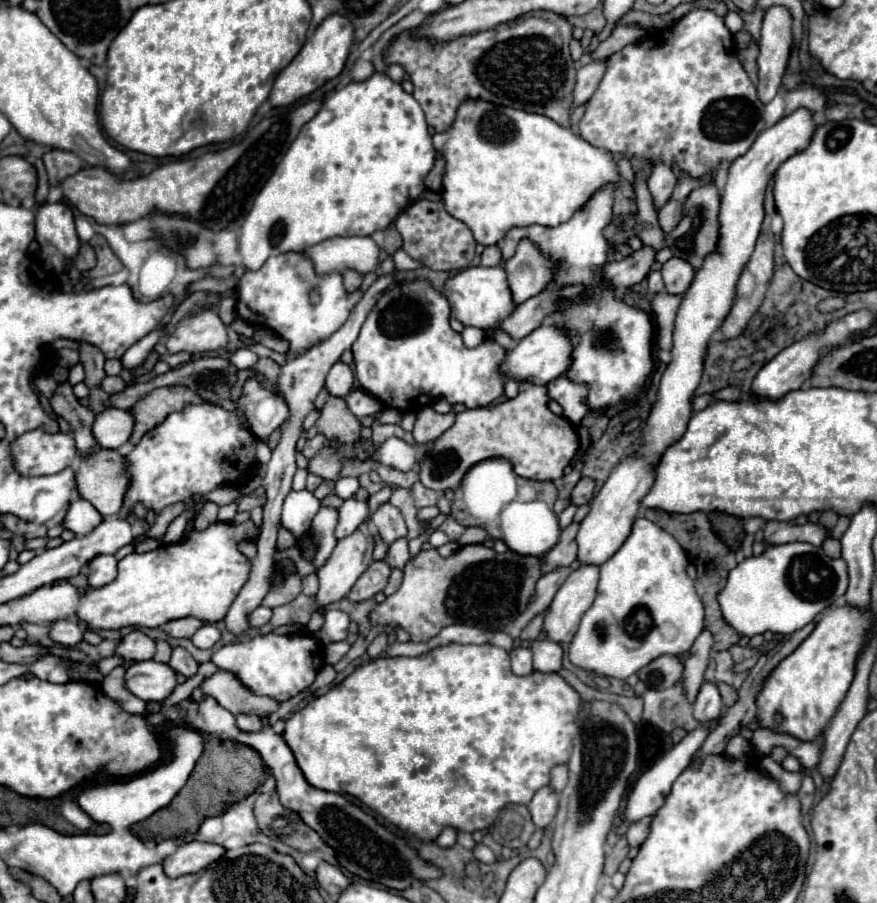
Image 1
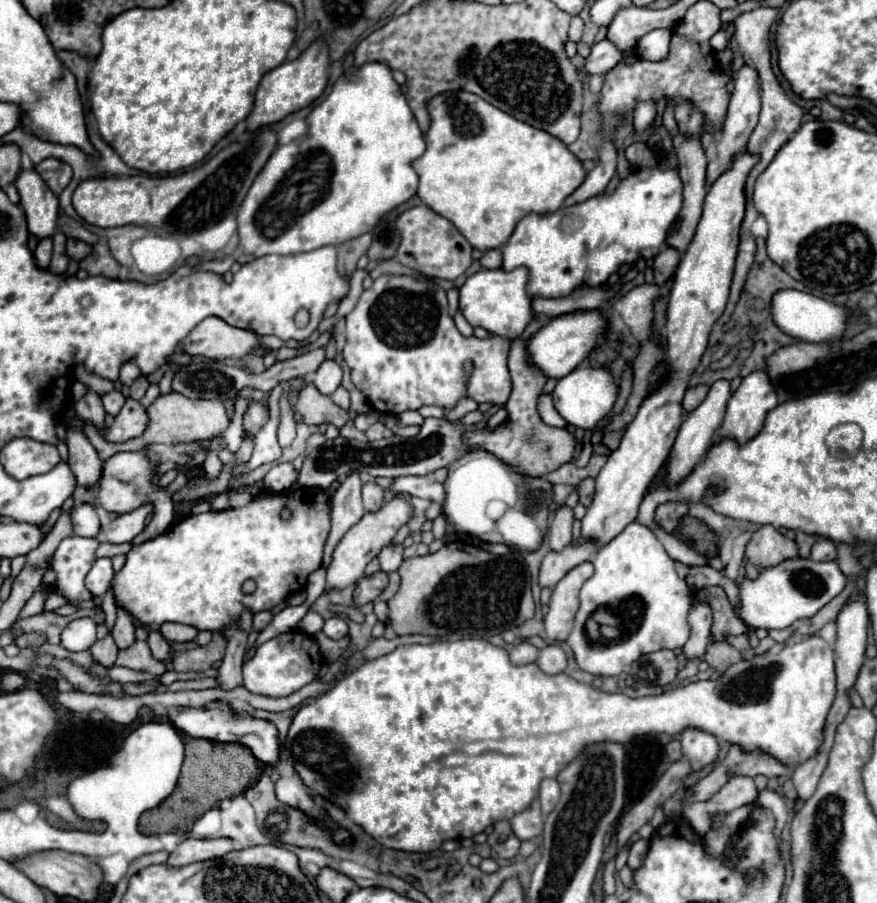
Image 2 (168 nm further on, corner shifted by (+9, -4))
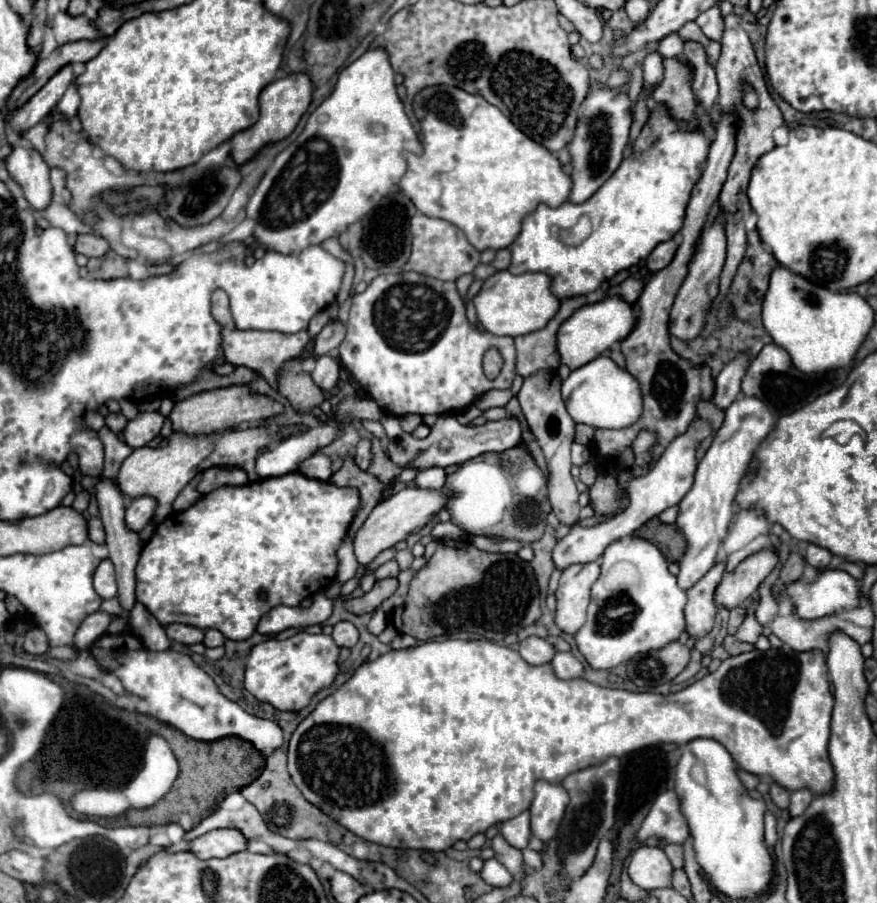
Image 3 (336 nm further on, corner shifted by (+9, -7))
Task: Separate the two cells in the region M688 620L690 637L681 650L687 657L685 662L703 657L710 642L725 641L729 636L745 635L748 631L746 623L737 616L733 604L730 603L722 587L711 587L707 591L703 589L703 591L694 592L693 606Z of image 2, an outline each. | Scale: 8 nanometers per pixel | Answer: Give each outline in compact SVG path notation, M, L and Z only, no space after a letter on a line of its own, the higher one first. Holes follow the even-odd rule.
M711 587L694 592L693 603L707 604L712 610L712 642L725 641L729 636L745 635L747 625L737 616L735 608L730 603L722 587Z
M693 603L689 612L690 637L682 647L682 652L687 657L685 662L699 659L706 653L707 647L712 642L712 610L707 604Z

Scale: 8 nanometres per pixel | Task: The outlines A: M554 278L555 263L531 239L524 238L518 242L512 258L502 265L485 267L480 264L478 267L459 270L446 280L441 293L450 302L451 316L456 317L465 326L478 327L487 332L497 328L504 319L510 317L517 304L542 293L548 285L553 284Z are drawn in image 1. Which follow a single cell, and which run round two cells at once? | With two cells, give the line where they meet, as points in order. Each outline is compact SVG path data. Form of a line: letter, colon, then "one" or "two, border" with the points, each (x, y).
A: two, border (503, 265), (509, 289), (517, 303)

